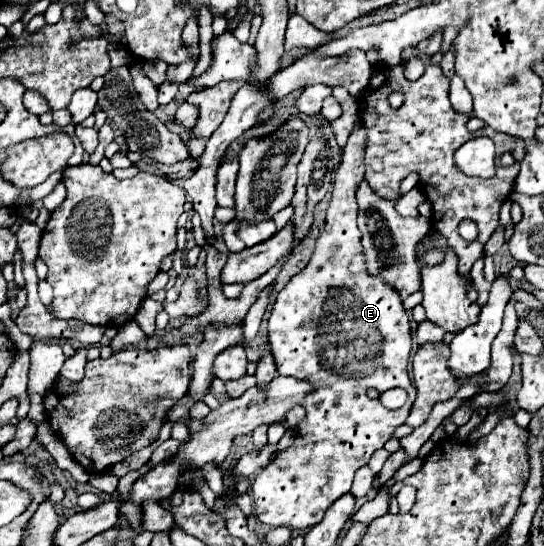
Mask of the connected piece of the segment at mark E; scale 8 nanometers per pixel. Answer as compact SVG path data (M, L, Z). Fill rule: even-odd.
M357 121L347 145L343 147L341 167L335 173L333 197L327 209L327 223L317 237L315 251L309 265L297 273L277 295L269 317L269 345L273 351L275 367L279 375L309 381L313 391L301 401L305 409L305 419L299 421L295 431L295 441L289 449L275 455L275 459L257 473L251 497L255 503L255 515L261 523L269 527L289 527L289 529L311 529L317 525L331 503L341 495L349 493L353 475L359 467L369 463L369 457L381 449L393 431L403 425L415 401L415 387L409 379L409 353L411 353L411 327L403 301L381 279L367 273L361 231L357 227L357 201L355 191L363 181L363 153L365 153L365 127ZM403 387L409 393L407 403L401 409L385 409L379 397L367 397L369 389L379 393Z

